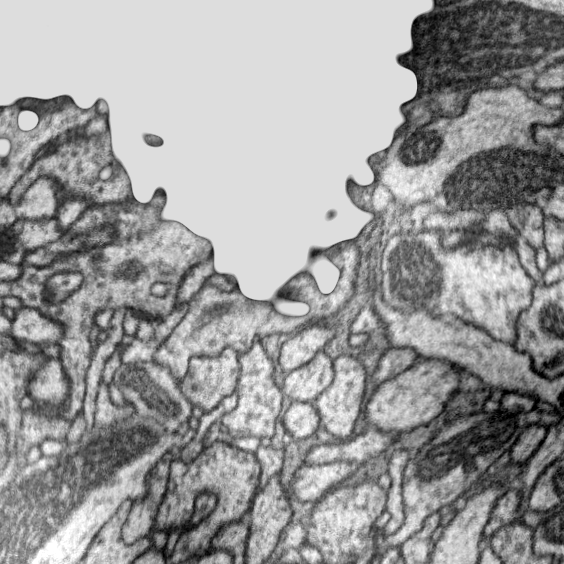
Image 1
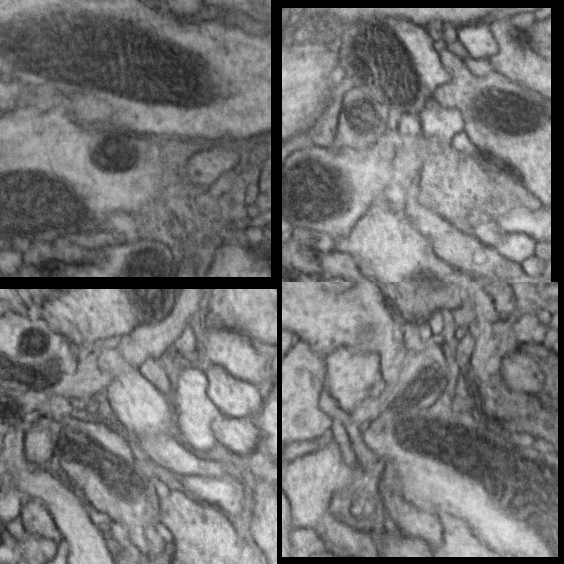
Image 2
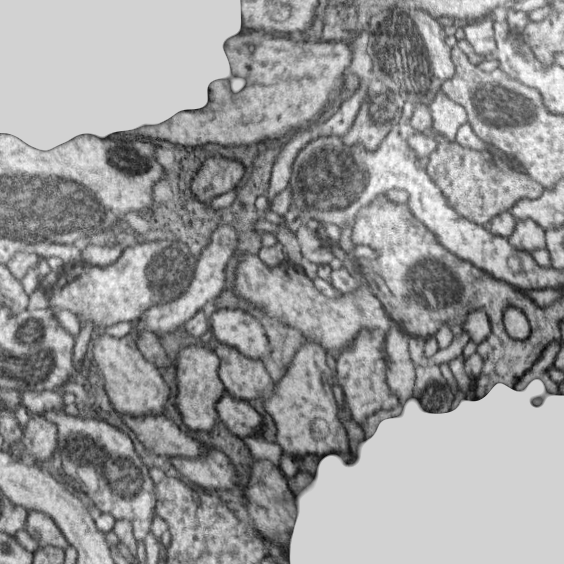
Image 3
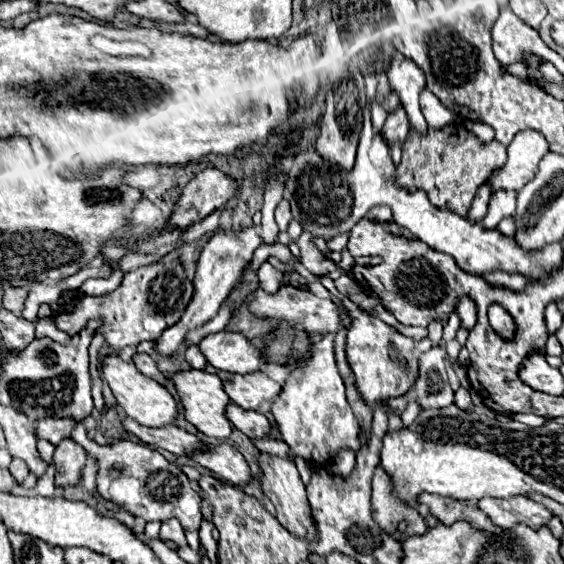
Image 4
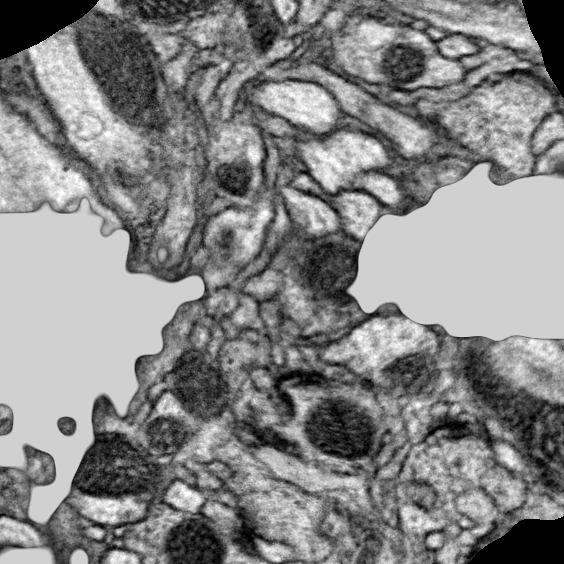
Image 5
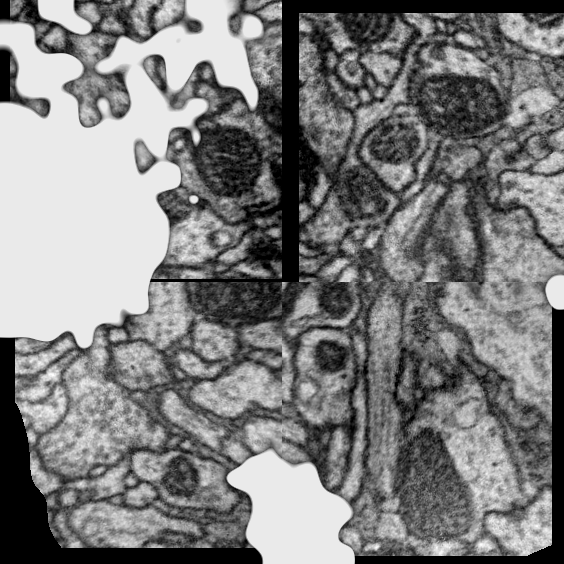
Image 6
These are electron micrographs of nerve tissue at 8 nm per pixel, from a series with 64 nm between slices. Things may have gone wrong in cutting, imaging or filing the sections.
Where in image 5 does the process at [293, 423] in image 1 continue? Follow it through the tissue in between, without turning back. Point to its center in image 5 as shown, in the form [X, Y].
[387, 190]

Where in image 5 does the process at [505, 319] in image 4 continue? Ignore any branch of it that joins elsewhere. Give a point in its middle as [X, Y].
[423, 493]

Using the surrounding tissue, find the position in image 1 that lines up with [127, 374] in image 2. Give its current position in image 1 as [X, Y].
[438, 361]

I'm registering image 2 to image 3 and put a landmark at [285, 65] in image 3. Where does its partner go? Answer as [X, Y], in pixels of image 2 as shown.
[264, 64]

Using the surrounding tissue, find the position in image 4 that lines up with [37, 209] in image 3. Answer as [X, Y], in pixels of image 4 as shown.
[21, 256]

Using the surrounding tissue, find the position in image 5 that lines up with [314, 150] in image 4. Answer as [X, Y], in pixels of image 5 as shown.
[166, 390]

